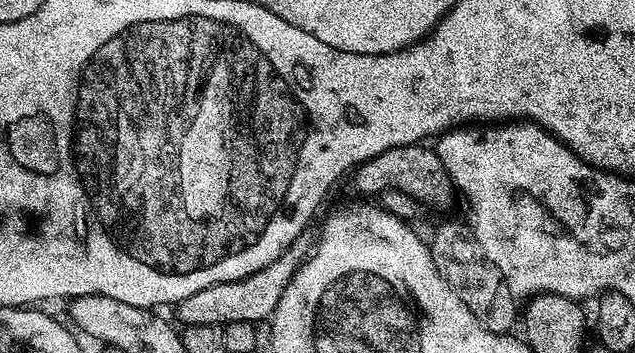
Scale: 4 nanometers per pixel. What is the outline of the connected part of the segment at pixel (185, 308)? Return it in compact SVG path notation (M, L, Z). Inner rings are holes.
M311 228L303 230L301 236L297 236L297 240L293 240L293 244L289 244L289 248L285 248L285 252L281 252L281 256L277 256L277 260L273 260L273 264L264 270L253 272L241 280L218 282L209 288L201 288L201 292L193 292L193 296L185 296L185 300L177 304L180 323L183 326L213 324L225 327L238 322L255 323L270 319L285 288L289 288L295 273L304 266L317 246L317 234L315 236L313 231Z

